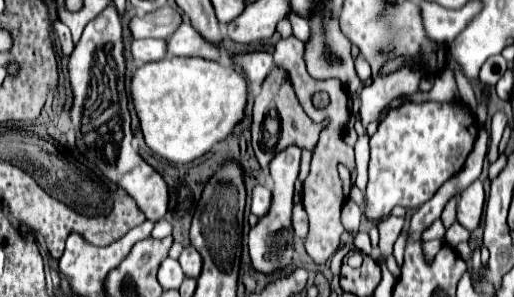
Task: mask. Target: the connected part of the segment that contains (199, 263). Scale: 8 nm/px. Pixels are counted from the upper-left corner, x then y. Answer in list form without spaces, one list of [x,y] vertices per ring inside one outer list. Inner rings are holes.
[[[185,247],[181,257],[179,257],[179,263],[181,263],[185,275],[193,277],[193,279],[197,279],[201,269],[203,269],[203,259],[195,247]]]

